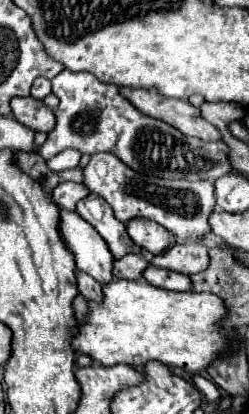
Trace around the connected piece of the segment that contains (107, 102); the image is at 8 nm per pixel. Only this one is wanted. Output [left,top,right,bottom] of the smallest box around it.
[38,70,228,180]

